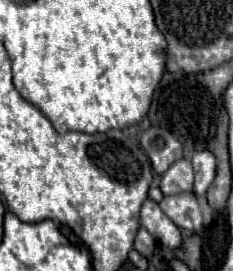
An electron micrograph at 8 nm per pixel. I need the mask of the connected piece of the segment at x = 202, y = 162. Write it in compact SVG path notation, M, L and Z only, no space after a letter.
M200 150L192 156L192 166L194 166L194 188L192 194L194 196L204 196L208 186L214 180L216 174L216 160L212 156L212 152L208 150Z

